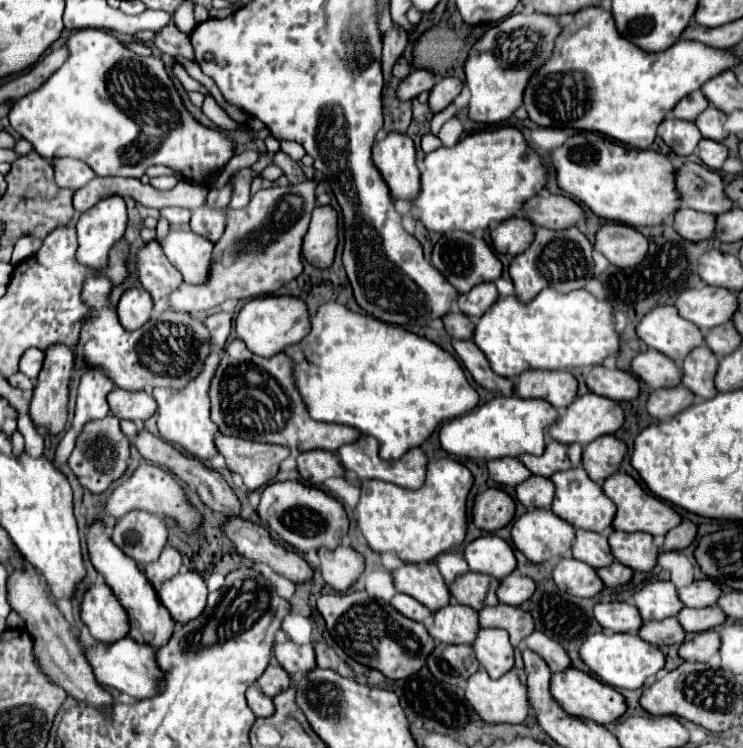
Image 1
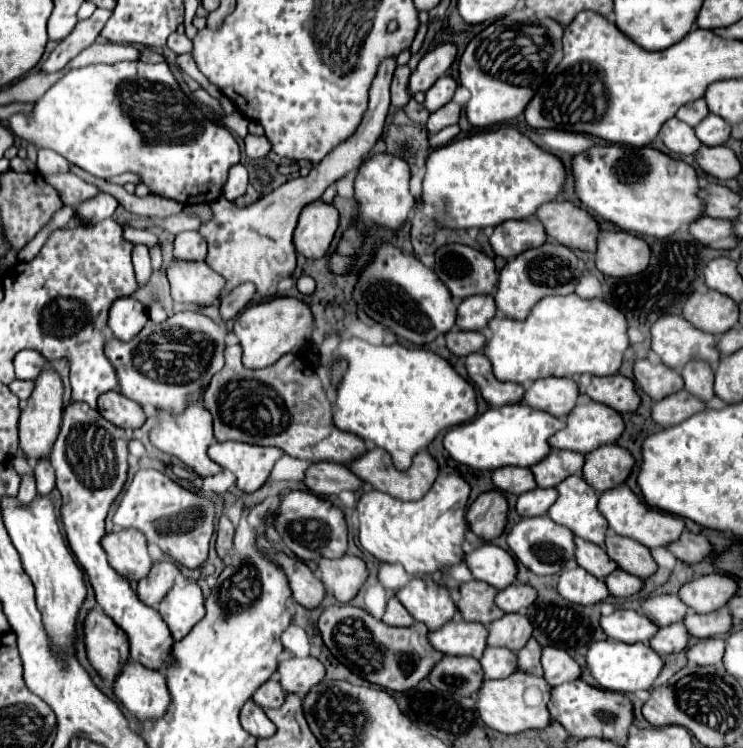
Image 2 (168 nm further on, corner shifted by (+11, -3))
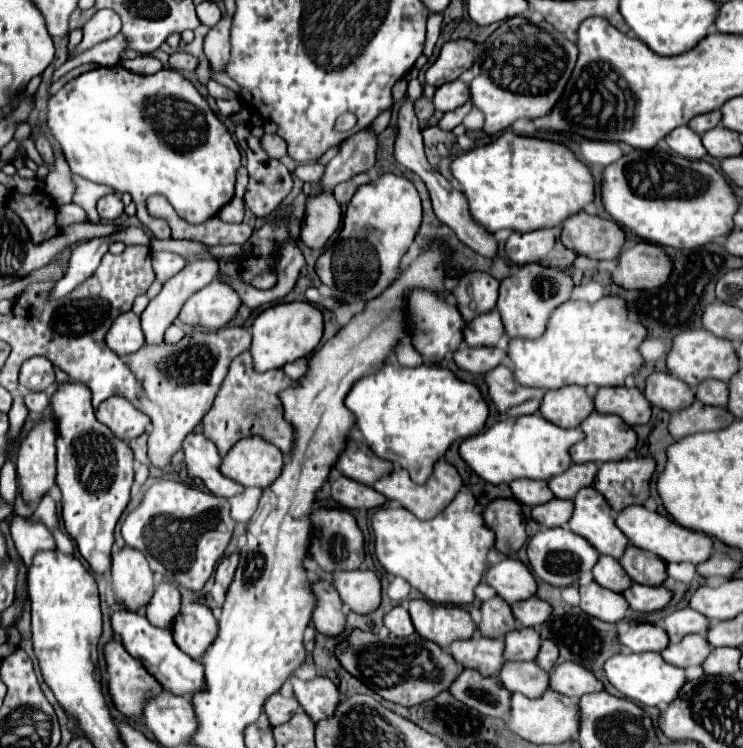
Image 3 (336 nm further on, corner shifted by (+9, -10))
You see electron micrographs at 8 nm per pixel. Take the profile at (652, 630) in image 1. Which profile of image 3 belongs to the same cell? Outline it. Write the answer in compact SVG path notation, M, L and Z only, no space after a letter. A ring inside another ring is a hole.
M689 634L679 644L669 644L667 650L661 652L665 662L671 662L679 668L701 666L711 652L711 644L703 634Z

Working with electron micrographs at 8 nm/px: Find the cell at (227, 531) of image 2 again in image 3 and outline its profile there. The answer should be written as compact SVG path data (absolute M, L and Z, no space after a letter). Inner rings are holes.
M237 554L223 558L223 560L219 562L219 566L217 566L217 572L215 572L215 580L217 580L217 582L219 582L219 584L225 588L225 590L229 588L231 580L233 580L235 568L237 568Z

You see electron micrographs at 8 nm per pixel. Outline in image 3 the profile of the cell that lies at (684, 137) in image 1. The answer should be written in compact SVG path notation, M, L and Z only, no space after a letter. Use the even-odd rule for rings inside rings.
M689 126L675 128L665 140L673 152L685 158L703 158L707 154L705 146L701 144L701 136L695 134Z

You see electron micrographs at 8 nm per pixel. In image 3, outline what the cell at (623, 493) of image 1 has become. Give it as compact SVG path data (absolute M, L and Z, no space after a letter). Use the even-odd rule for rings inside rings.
M629 506L623 512L617 514L615 518L619 530L631 540L631 544L655 552L659 558L663 558L665 562L691 562L691 564L701 564L705 560L709 560L713 556L713 540L711 536L703 534L703 532L695 532L695 530L687 530L683 526L679 526L677 522L673 522L667 516L661 516L657 512L651 512L643 506Z

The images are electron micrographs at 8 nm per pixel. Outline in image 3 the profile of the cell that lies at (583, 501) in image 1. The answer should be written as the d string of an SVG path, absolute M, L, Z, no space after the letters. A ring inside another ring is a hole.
M583 488L575 496L575 512L569 520L569 528L587 538L599 554L613 556L619 560L627 548L627 536L615 526L613 510L603 494L595 488Z

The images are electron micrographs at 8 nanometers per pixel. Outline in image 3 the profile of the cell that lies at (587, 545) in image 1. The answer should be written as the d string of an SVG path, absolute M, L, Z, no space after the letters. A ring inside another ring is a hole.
M611 556L599 558L599 562L593 568L593 576L599 586L603 586L607 590L615 590L615 592L623 592L633 584L633 580L627 576L623 566Z

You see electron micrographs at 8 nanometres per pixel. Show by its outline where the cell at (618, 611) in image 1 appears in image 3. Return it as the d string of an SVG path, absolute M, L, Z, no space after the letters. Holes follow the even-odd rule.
M637 624L621 634L619 642L631 652L661 652L669 646L669 636L661 626Z

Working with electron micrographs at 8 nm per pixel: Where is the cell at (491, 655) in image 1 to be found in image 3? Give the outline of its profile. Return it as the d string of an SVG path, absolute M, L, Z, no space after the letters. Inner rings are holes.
M505 662L499 680L511 692L521 692L529 698L539 698L549 688L549 672L543 672L535 662Z

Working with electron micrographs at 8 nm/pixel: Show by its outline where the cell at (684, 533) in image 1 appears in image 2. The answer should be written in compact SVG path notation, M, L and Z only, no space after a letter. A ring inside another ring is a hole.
M691 531L681 533L681 537L677 541L673 541L671 545L667 545L667 549L683 563L697 563L697 561L709 557L709 553L711 553L711 545L709 545L707 537L695 535Z

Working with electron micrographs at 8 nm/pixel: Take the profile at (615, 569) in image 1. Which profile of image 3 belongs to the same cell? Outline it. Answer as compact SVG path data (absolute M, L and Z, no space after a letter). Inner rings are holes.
M633 584L631 588L627 588L623 592L623 596L629 602L631 610L635 610L635 612L655 612L655 610L665 608L671 602L673 592L665 586Z

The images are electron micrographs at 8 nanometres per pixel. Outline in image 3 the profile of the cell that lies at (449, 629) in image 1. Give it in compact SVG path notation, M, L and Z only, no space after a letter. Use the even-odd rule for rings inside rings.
M477 634L471 640L453 642L447 650L459 664L463 664L463 668L477 670L481 676L497 676L505 664L505 658L503 658L505 640L503 638L491 640L491 638Z

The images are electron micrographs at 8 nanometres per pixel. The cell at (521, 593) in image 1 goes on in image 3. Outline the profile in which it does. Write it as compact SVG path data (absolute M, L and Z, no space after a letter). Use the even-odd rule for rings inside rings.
M533 596L533 598L527 598L527 600L519 602L517 606L513 606L513 614L521 626L533 628L533 626L541 626L551 616L551 606L547 602L543 602L541 598Z

